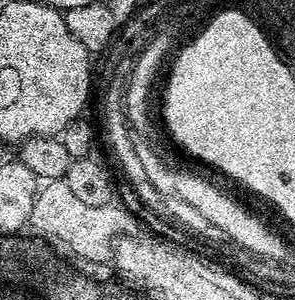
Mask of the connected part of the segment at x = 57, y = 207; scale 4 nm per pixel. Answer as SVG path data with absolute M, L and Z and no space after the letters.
M66 180L48 181L35 198L29 225L44 238L64 241L77 256L84 257L87 261L110 262L116 240L136 232L134 215L127 209L115 208L114 204L89 207L89 203L84 203L78 195L69 191Z

